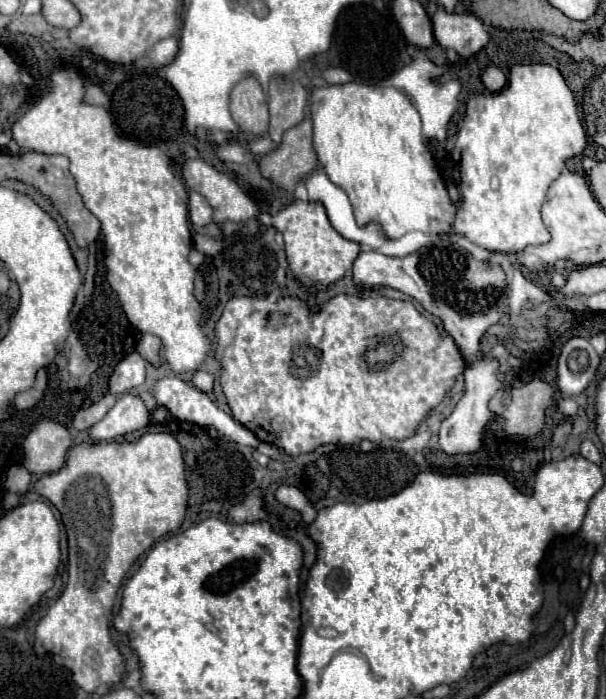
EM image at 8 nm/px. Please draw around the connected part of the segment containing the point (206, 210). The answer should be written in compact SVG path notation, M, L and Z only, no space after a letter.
M189 192L189 218L193 222L193 226L207 226L211 224L211 206L207 204L207 200L197 194L197 192Z

